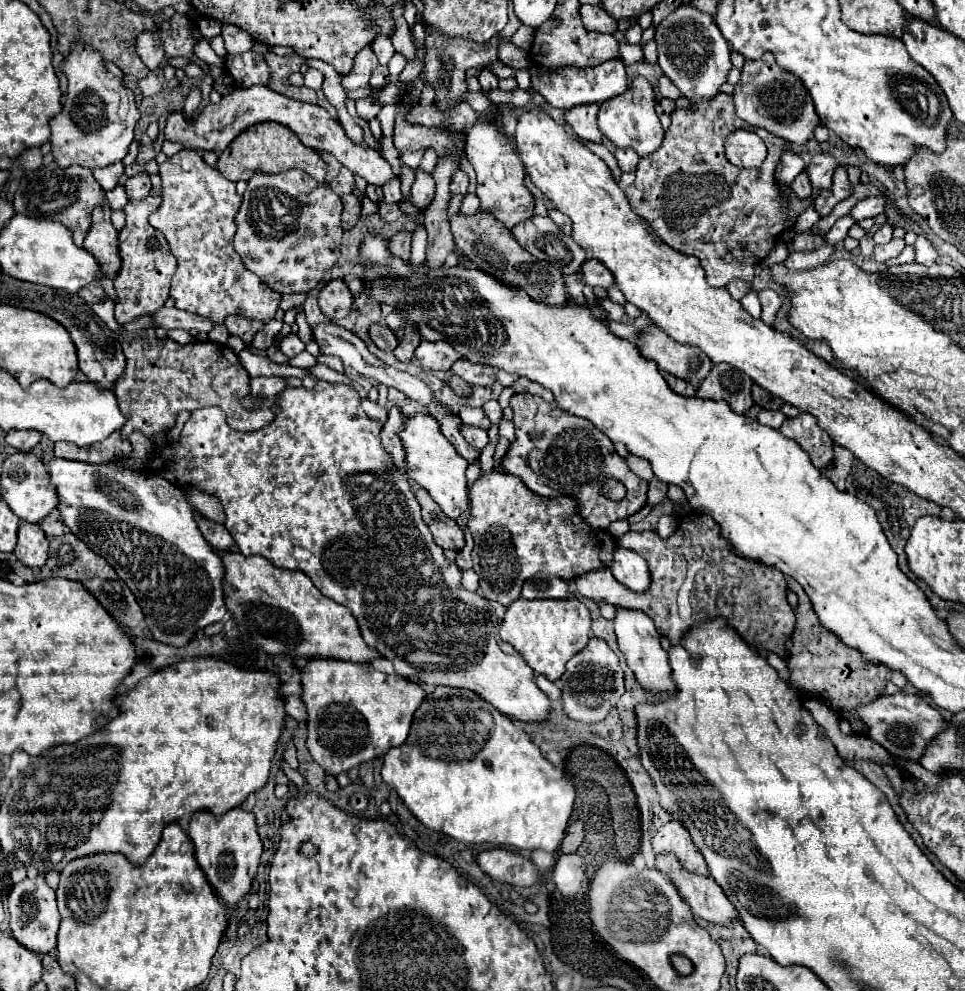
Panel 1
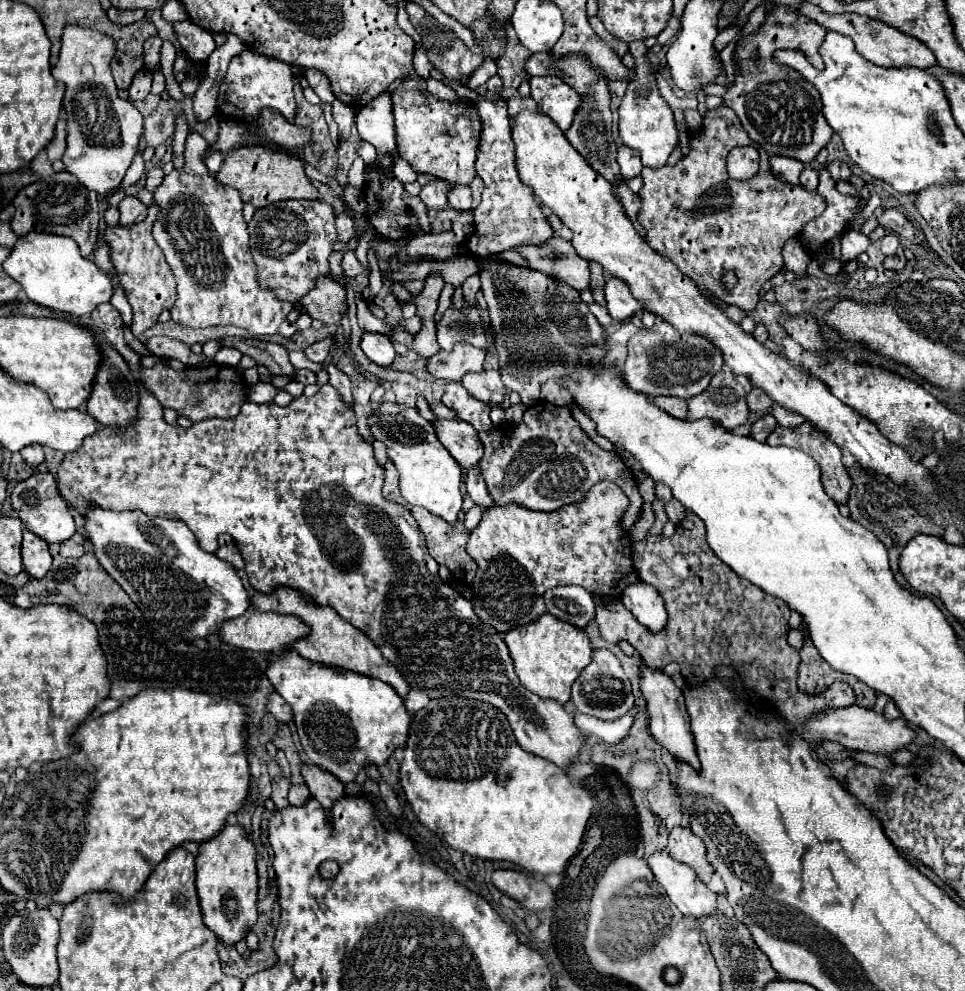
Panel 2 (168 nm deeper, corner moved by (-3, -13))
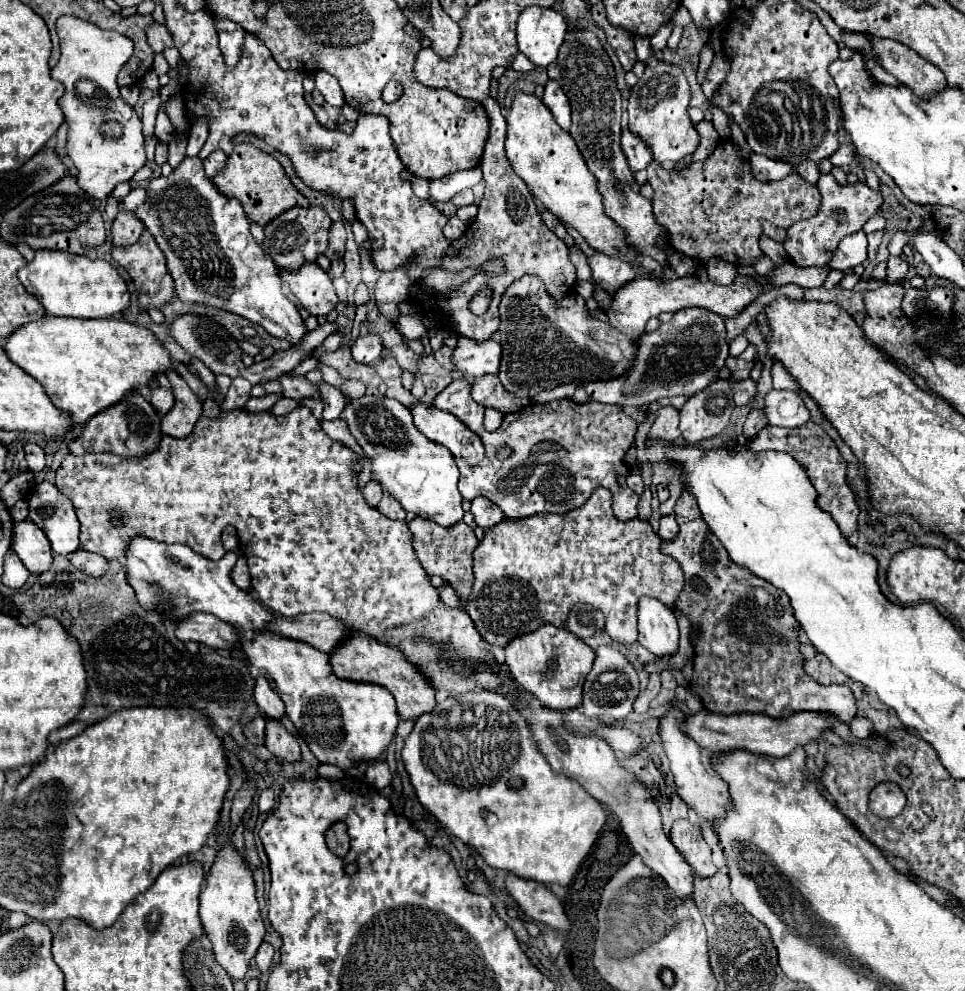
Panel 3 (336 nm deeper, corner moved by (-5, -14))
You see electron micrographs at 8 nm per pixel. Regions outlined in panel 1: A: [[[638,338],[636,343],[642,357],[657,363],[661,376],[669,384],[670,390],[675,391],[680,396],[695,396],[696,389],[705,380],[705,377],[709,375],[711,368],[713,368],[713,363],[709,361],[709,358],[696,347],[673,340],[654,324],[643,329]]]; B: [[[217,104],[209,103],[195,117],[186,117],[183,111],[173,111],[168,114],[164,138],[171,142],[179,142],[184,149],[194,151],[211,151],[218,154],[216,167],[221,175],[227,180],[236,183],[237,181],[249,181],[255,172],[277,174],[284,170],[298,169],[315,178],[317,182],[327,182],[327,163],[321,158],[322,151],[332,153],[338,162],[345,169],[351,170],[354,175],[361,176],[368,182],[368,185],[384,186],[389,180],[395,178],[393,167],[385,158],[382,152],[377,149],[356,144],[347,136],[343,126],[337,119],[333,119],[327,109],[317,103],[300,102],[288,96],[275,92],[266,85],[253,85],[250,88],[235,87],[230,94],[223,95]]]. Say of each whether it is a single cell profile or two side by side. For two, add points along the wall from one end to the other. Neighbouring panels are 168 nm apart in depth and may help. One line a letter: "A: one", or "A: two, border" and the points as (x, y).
A: two, border (660, 371), (663, 370), (689, 381), (696, 388)
B: two, border (319, 153), (306, 145), (290, 129), (270, 120), (257, 122), (243, 129), (218, 155)

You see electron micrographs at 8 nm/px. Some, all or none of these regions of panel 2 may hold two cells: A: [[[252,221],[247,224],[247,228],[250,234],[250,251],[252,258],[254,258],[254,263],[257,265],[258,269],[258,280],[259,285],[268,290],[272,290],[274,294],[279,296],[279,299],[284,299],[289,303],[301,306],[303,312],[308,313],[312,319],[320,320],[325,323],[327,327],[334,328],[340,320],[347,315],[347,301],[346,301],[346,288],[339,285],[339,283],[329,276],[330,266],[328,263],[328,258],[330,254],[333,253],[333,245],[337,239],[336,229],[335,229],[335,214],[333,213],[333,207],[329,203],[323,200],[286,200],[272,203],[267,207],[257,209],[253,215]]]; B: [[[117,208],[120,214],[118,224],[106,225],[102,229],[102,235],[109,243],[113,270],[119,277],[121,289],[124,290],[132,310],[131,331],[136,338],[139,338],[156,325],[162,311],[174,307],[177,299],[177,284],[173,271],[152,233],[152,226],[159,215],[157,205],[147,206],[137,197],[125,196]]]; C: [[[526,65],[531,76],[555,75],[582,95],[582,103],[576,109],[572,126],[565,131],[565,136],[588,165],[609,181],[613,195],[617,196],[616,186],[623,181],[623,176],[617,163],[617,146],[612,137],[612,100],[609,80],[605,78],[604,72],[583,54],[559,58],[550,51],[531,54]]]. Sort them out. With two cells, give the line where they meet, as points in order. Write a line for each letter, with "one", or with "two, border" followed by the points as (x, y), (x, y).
A: two, border (328, 276), (321, 273), (315, 279), (313, 286), (299, 299), (298, 304)
B: two, border (149, 206), (146, 216), (139, 222), (133, 222), (124, 226), (116, 224)
C: one

